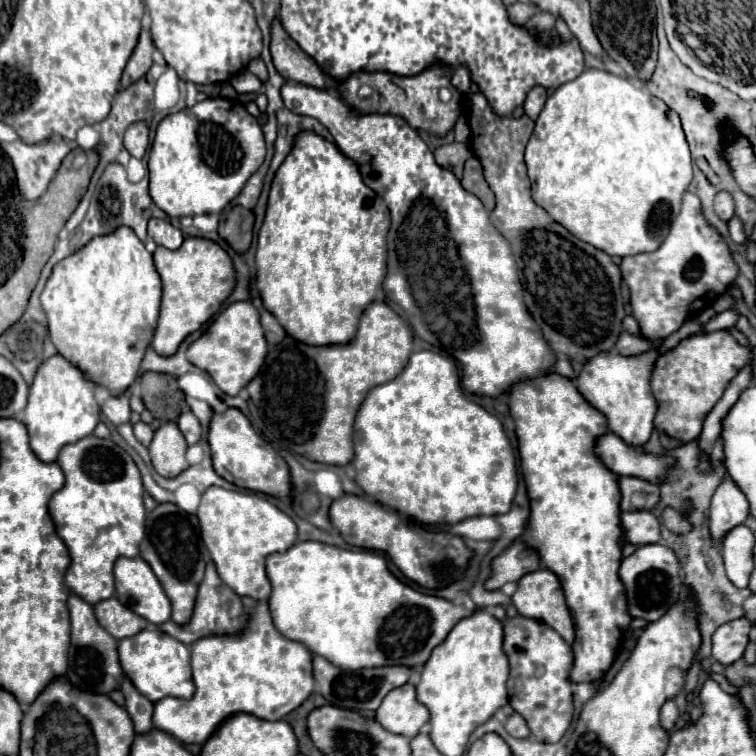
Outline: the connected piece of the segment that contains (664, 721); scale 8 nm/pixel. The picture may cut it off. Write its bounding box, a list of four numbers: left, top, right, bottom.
[660,700,680,732]

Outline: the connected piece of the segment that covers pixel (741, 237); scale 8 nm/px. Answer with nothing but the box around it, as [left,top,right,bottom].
[728,216,746,244]

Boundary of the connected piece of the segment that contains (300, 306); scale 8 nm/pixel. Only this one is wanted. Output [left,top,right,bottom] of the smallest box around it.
[256,132,390,346]

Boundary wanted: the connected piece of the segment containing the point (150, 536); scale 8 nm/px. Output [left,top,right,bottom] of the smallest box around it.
[140,504,206,624]

